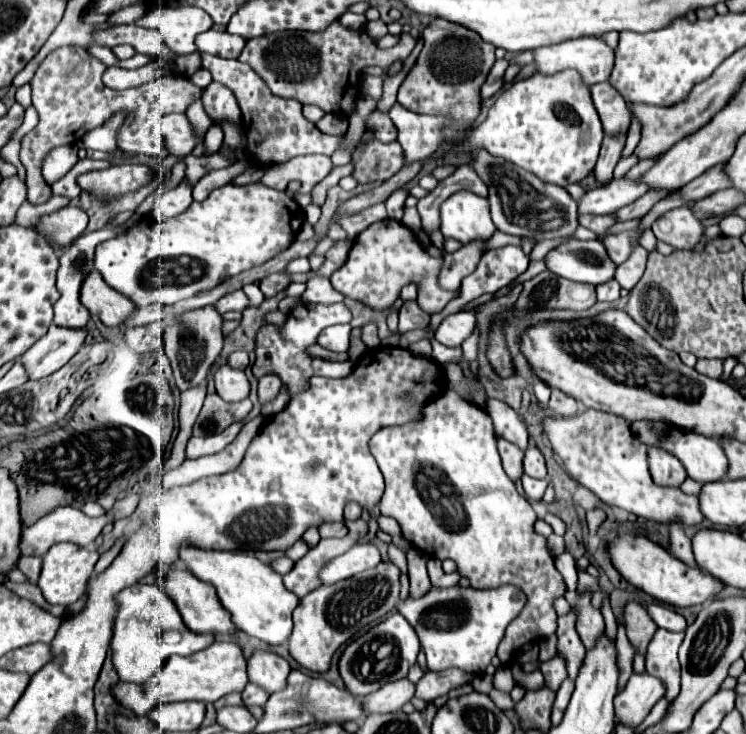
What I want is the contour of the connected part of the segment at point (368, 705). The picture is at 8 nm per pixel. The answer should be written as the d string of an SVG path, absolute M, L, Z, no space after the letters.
M407 678L387 682L379 690L367 694L361 698L363 712L365 714L375 714L375 712L399 712L405 702L413 698L415 684L411 684Z

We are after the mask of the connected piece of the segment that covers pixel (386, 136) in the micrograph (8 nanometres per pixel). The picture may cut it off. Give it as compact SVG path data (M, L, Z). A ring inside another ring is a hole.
M373 112L367 118L367 128L371 128L381 142L393 142L397 138L397 130L393 128L393 122L379 112Z

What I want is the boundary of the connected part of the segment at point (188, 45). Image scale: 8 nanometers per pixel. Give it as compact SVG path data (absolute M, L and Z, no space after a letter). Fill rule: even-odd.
M157 8L141 16L135 24L159 30L173 52L191 54L195 52L195 36L209 30L213 20L207 12L201 12L201 8Z

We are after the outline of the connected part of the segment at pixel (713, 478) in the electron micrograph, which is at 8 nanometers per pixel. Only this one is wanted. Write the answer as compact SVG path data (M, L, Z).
M641 420L641 422L635 422L631 426L633 434L647 446L663 446L667 452L673 452L673 456L677 456L689 478L705 484L705 482L719 482L727 476L727 470L729 470L729 460L721 448L721 444L717 440L711 440L711 438L705 438L705 436L697 436L697 434L691 434L691 432L681 432L679 428L673 428L671 424L653 424L653 422L647 422L647 420Z

